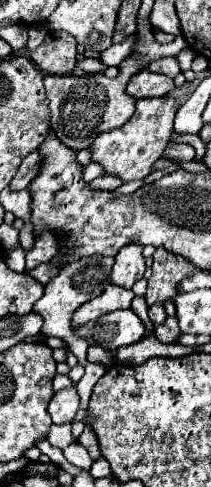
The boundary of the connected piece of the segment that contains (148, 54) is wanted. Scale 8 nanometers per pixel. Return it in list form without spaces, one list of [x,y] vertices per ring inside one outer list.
[[[144,30],[142,40],[144,40],[142,46],[138,46],[138,50],[134,50],[132,58],[126,58],[126,62],[122,62],[120,74],[114,80],[108,80],[102,74],[82,74],[82,76],[46,74],[44,76],[44,88],[46,88],[46,96],[50,100],[50,114],[52,114],[50,124],[66,146],[70,146],[74,150],[84,150],[84,148],[92,146],[92,142],[98,134],[120,128],[128,118],[132,118],[134,108],[136,108],[136,100],[126,94],[126,84],[132,78],[132,74],[146,68],[152,60],[158,60],[162,56],[178,56],[180,50],[188,48],[188,42],[182,34],[172,44],[158,44],[154,40],[154,36],[146,34],[146,30]]]

